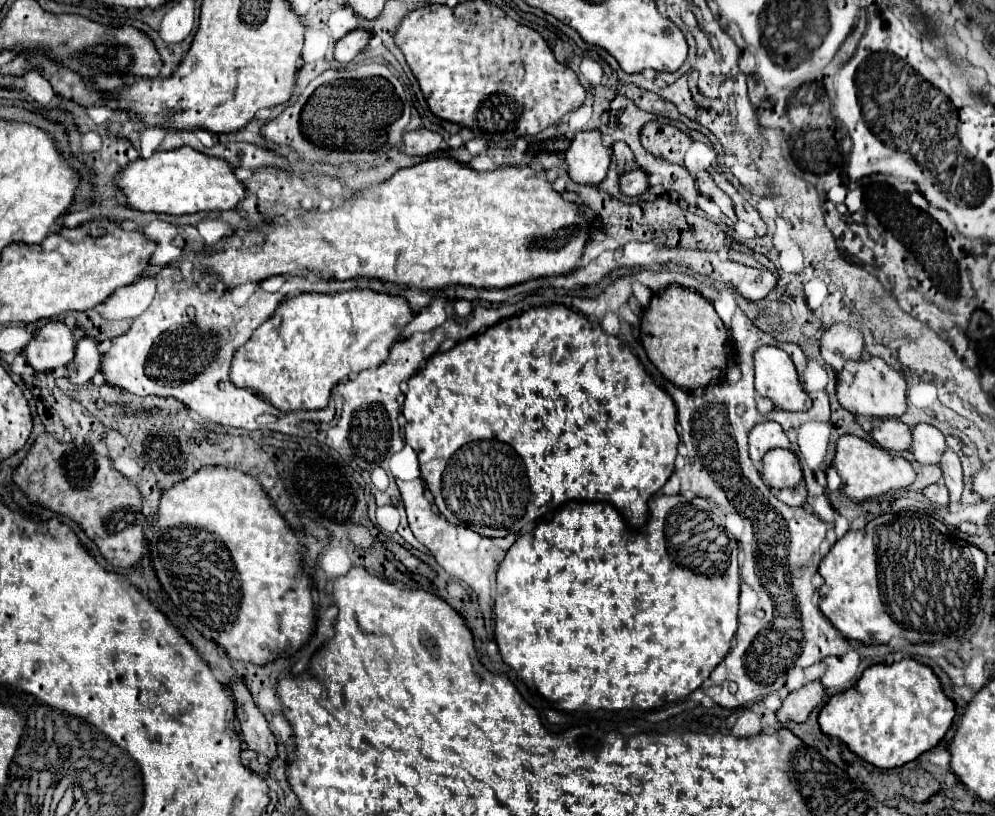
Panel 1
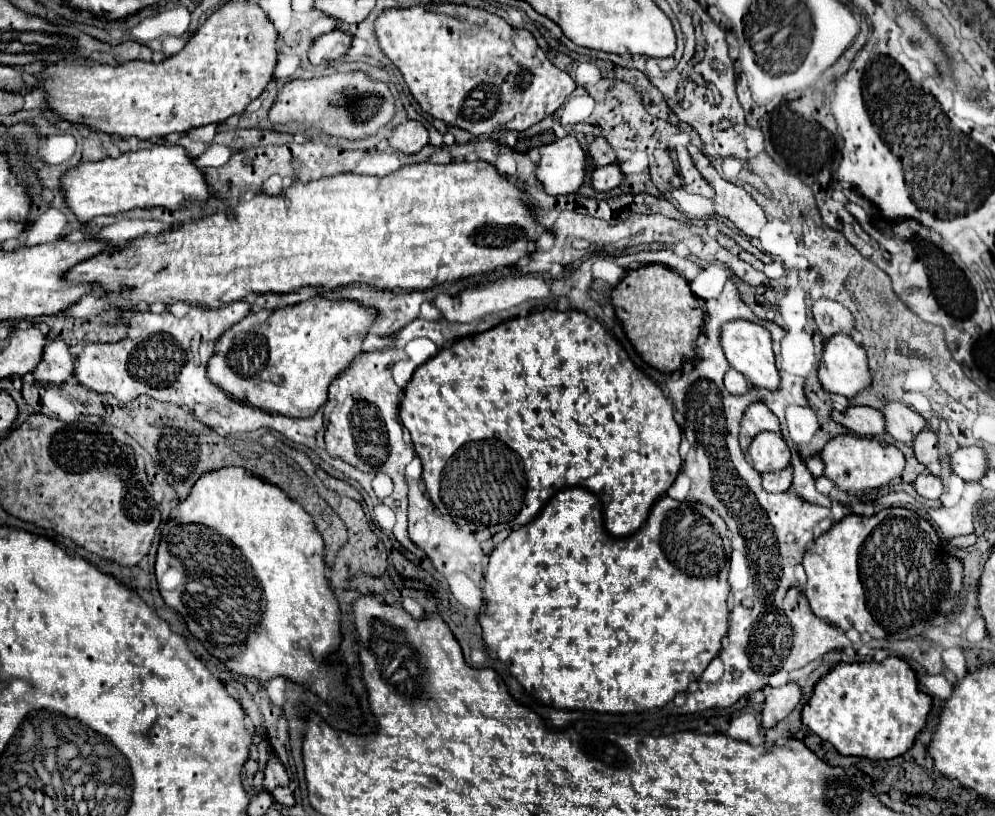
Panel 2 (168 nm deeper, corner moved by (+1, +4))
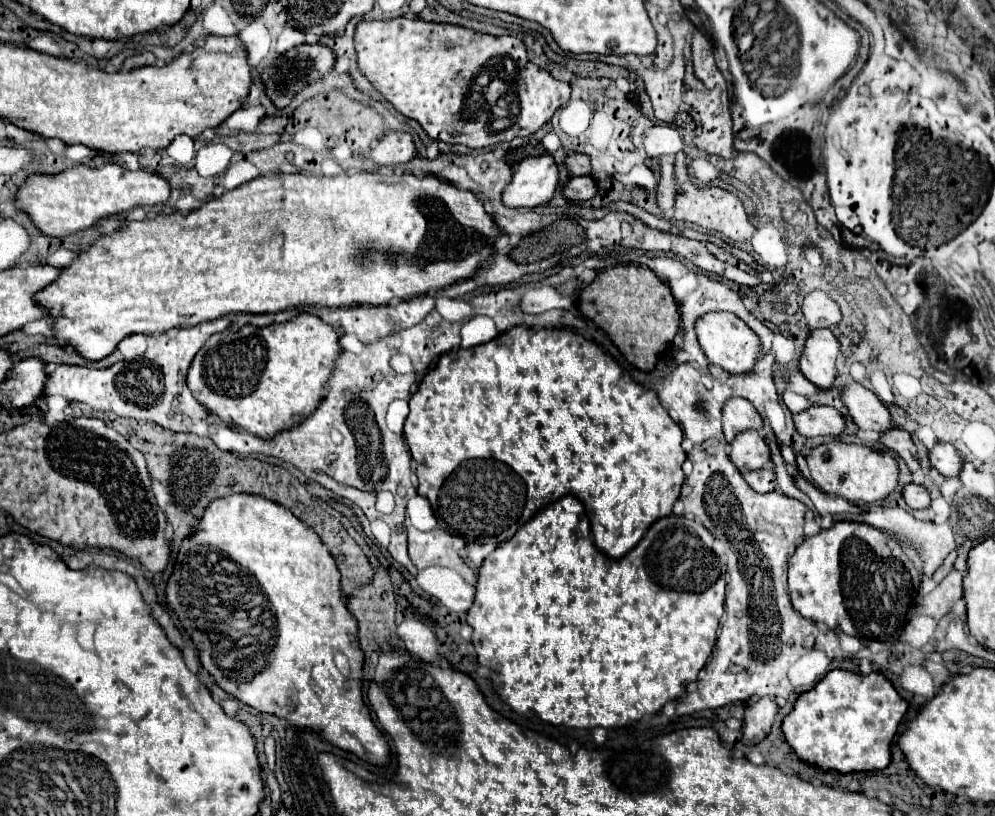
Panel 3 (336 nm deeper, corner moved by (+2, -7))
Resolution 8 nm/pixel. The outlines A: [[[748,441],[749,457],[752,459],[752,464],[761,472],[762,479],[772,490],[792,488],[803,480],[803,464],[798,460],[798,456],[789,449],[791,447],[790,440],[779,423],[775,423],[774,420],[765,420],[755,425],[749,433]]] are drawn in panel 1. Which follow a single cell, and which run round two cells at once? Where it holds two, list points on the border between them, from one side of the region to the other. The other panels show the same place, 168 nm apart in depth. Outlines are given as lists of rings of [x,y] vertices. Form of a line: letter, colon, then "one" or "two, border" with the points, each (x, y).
A: two, border (788, 449), (769, 449), (760, 461), (760, 470)

